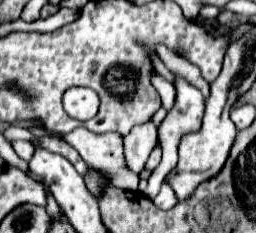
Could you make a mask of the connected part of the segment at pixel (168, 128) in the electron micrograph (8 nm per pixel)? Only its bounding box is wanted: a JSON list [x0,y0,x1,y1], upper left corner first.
[143,74,205,200]

